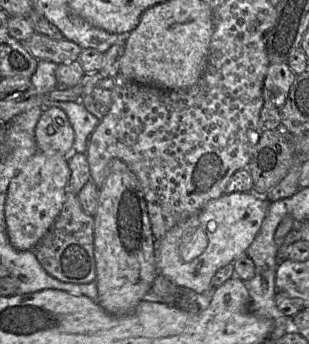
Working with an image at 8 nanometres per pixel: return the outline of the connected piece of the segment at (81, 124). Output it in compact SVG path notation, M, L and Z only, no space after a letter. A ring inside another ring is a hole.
M81 100L75 102L53 101L47 107L56 107L65 112L74 131L74 143L71 153L83 154L87 149L90 135L101 120L88 112L81 104Z

